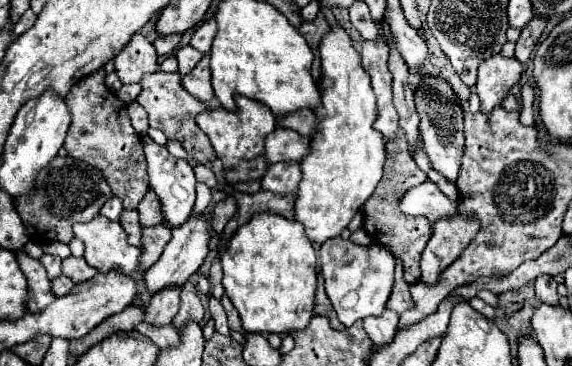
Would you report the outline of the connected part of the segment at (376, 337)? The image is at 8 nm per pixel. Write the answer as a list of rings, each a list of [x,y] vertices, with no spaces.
[[[385,310],[381,316],[365,318],[363,322],[365,322],[365,332],[371,338],[371,342],[375,346],[385,346],[385,344],[391,344],[397,334],[399,316],[393,310]]]

